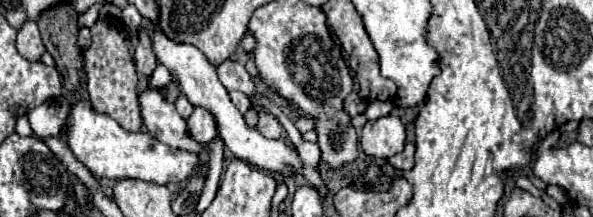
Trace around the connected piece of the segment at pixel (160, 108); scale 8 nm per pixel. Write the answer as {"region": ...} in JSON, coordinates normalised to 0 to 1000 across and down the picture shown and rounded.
{"region":[[[243,419],[236,438],[239,548],[253,622],[270,641],[273,659],[314,696],[337,705],[344,668],[317,622],[317,567],[310,539],[300,530],[293,475],[283,465],[270,419]]]}

